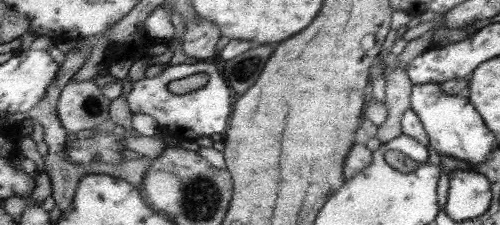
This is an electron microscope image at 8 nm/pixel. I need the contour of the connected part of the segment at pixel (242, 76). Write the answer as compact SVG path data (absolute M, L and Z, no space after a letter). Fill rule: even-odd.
M263 45L263 47L251 49L251 51L239 55L237 59L227 61L225 73L227 73L227 79L231 81L232 88L235 87L239 93L247 93L261 77L273 51L275 49L271 45Z

